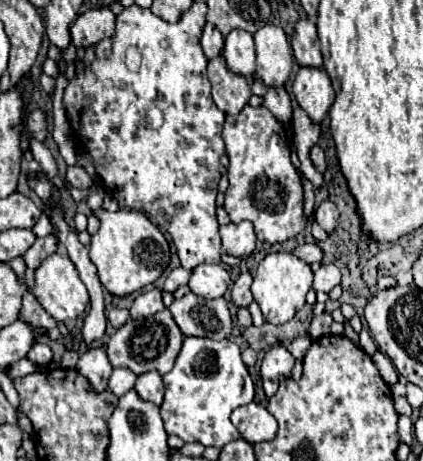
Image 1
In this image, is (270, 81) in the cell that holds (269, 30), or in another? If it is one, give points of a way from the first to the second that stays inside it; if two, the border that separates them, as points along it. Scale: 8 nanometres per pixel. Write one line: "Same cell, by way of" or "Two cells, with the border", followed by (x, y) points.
Same cell, by way of (269, 56)

